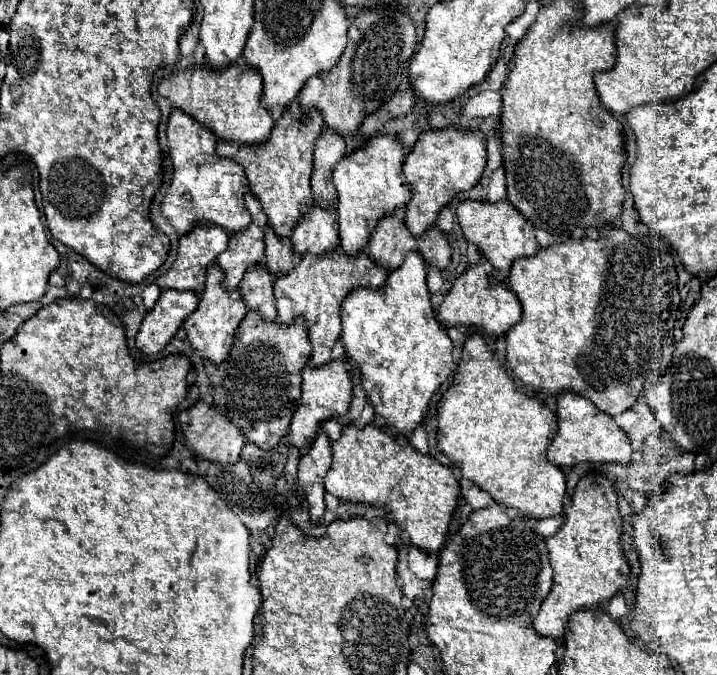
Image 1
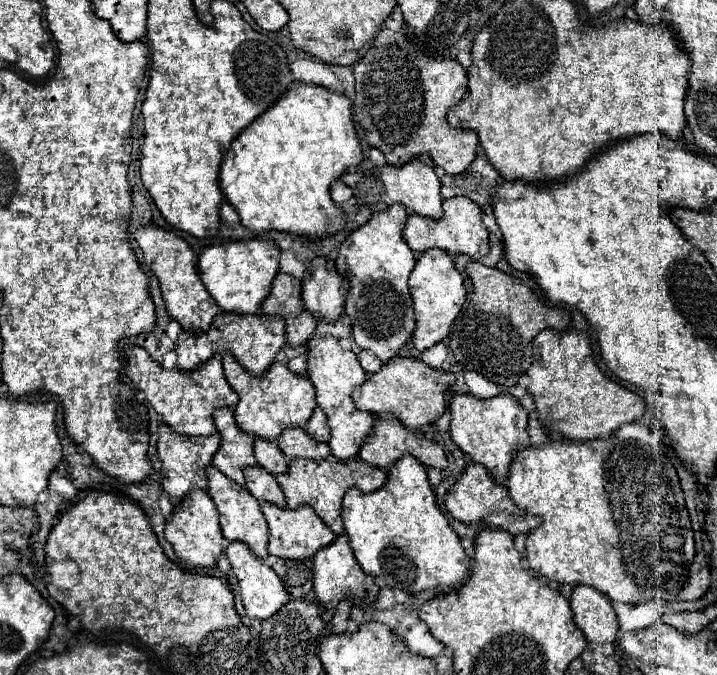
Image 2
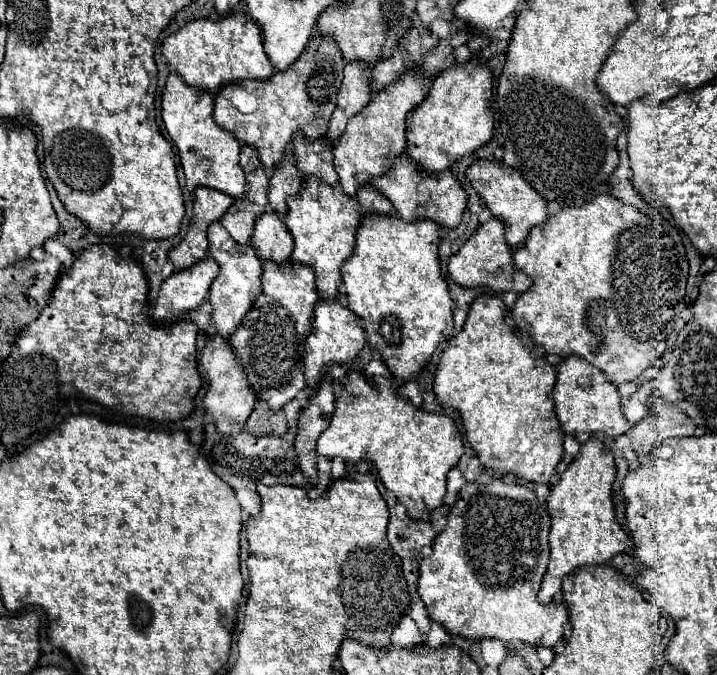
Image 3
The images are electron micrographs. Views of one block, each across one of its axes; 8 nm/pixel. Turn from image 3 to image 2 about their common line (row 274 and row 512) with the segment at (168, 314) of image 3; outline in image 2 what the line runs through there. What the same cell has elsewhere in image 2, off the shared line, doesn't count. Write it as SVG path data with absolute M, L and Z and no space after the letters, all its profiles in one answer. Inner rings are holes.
M192 488L190 494L172 508L170 518L166 520L166 540L174 546L176 556L192 568L206 568L214 566L218 558L224 554L224 536L218 524L218 512L214 502L208 498L208 494L202 488Z

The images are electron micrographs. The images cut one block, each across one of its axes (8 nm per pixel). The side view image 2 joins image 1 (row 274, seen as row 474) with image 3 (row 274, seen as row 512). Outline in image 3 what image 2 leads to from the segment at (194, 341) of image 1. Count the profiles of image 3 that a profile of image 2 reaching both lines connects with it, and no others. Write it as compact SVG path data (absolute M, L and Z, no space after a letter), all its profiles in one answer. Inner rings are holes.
M220 222L208 226L208 242L210 242L210 256L220 266L220 274L214 280L214 286L210 288L210 304L214 310L212 320L222 336L230 336L240 326L244 314L250 312L254 300L262 292L262 262L256 250L252 250L252 246L240 246L238 242L234 242L228 230L220 226Z

